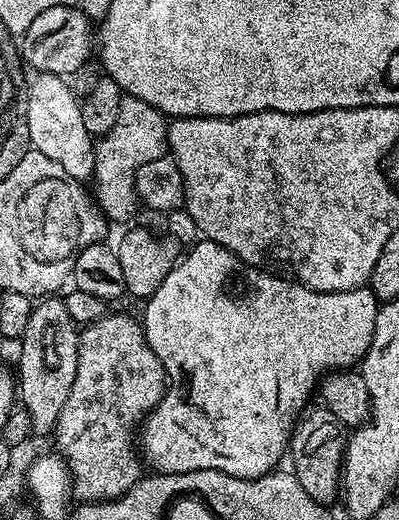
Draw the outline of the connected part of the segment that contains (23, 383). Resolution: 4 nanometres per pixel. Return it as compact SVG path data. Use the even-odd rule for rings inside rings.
M46 296L32 308L29 323L19 341L21 353L17 370L17 395L20 404L25 405L23 411L35 437L50 436L54 432L76 379L78 330L68 315L66 302L62 298L55 298L59 297Z

